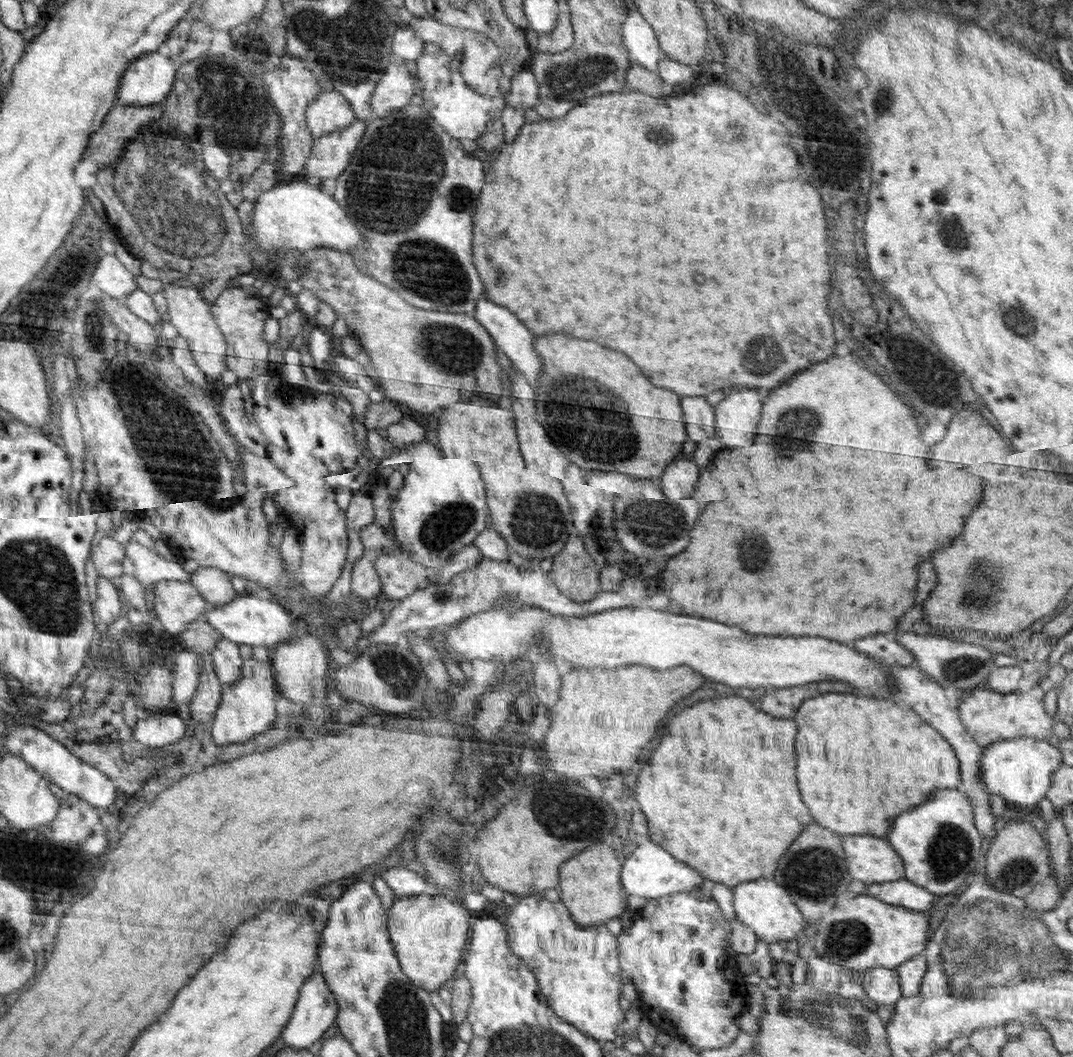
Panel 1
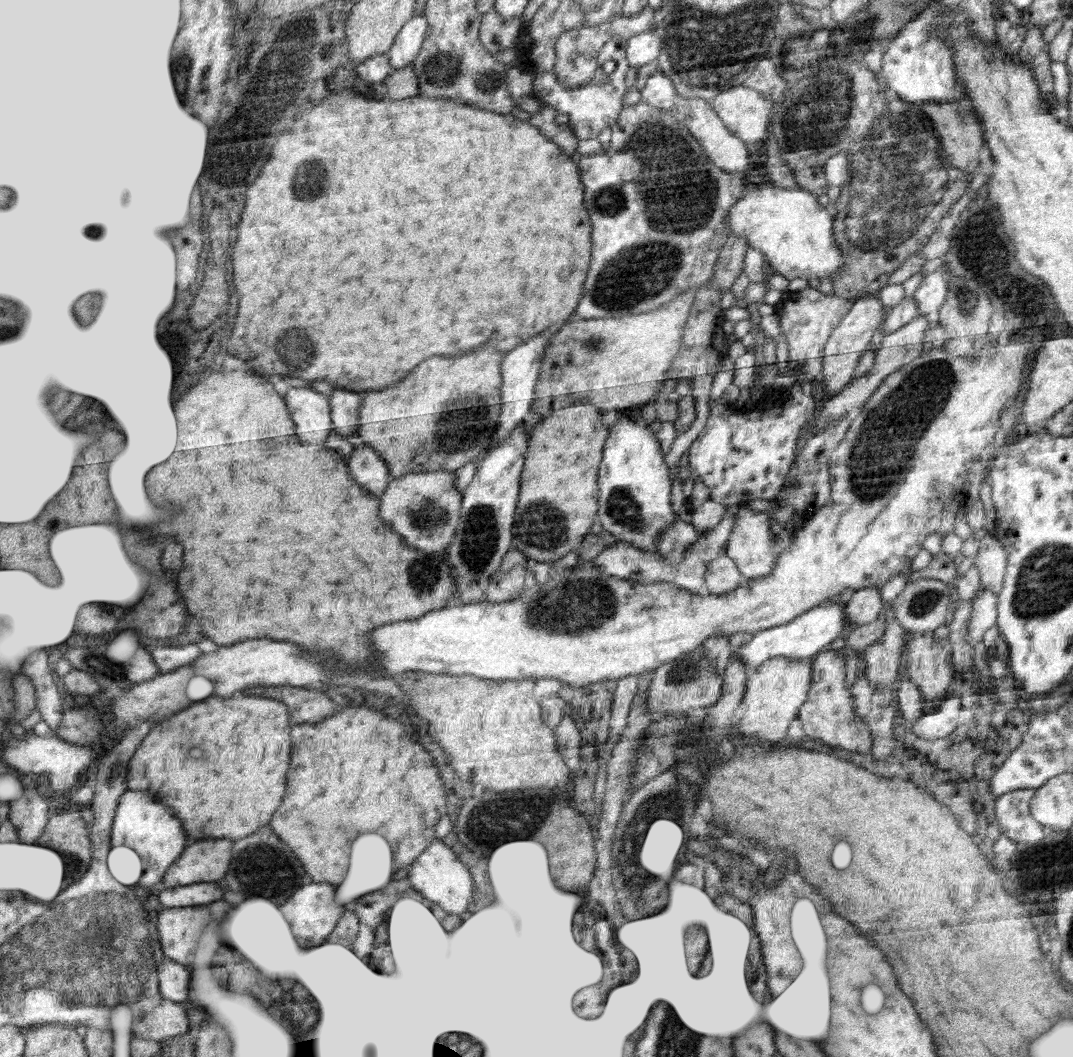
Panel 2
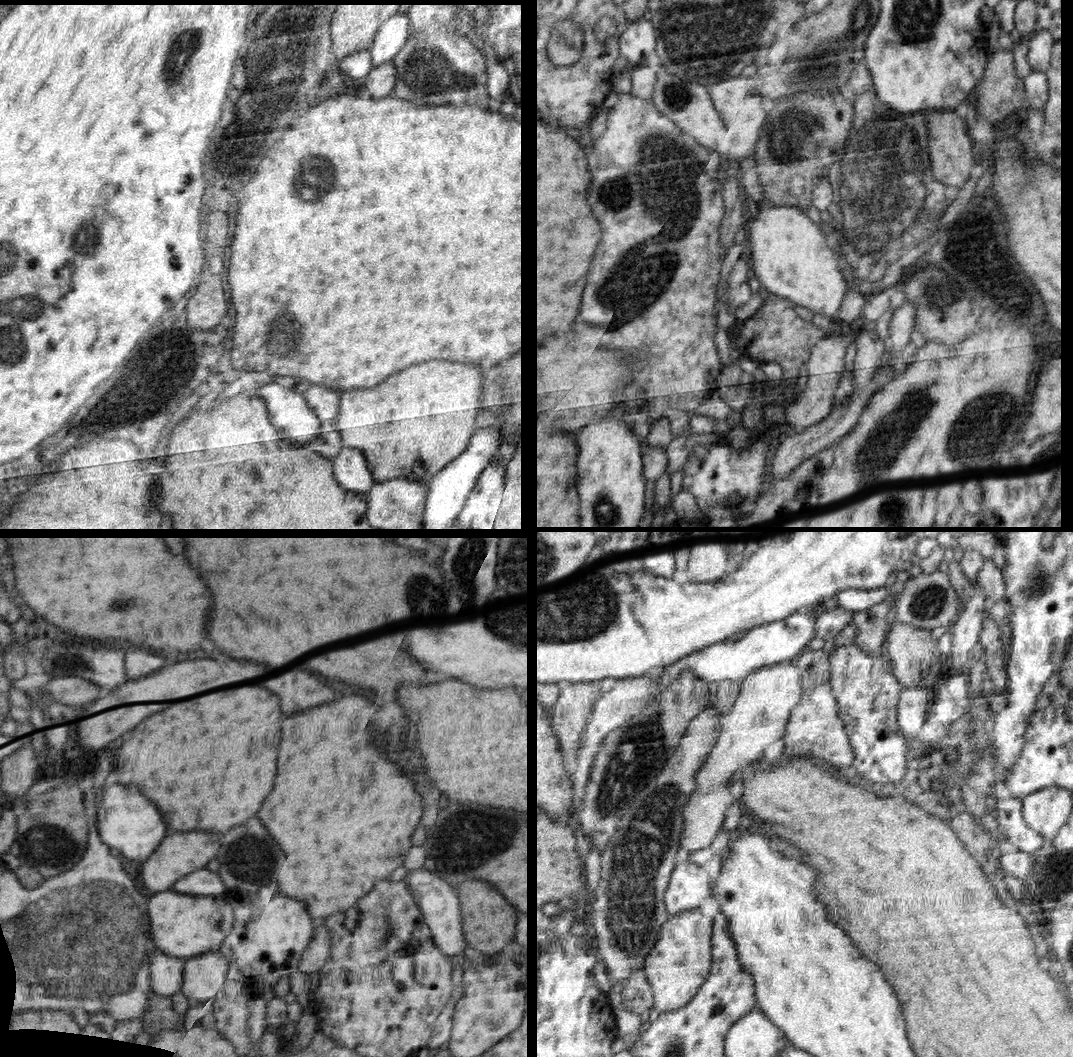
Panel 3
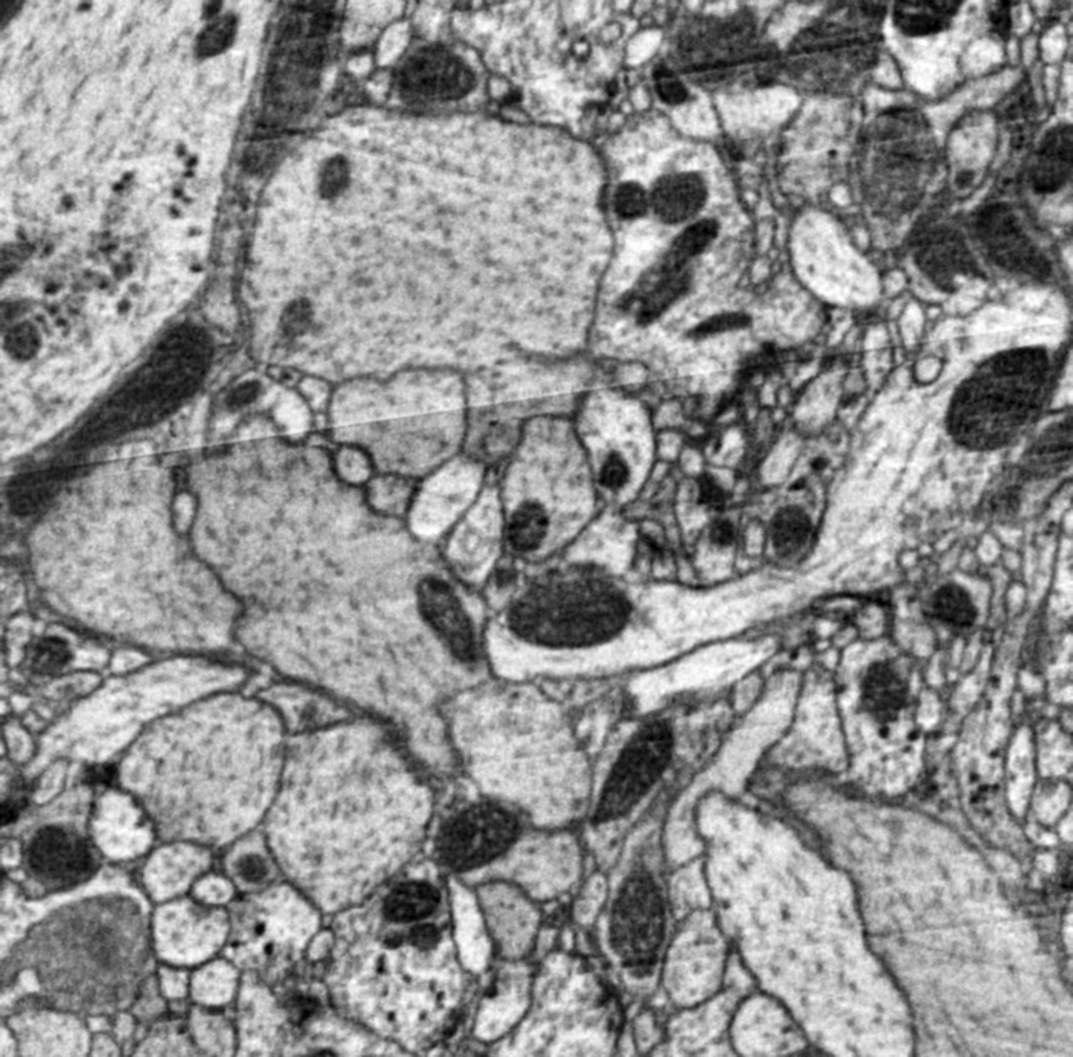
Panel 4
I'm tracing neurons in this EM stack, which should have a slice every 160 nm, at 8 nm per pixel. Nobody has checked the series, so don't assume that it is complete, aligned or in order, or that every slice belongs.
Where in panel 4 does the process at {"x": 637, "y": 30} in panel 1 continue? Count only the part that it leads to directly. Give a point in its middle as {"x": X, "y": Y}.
{"x": 390, "y": 45}

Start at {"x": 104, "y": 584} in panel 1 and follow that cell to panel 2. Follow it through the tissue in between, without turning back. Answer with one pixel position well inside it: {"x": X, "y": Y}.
{"x": 983, "y": 611}

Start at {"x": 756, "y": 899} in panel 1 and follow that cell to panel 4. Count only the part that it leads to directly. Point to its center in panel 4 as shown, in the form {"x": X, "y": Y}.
{"x": 269, "y": 930}

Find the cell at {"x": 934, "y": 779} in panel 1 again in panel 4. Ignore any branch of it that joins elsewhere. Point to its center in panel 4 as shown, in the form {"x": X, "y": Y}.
{"x": 204, "y": 776}

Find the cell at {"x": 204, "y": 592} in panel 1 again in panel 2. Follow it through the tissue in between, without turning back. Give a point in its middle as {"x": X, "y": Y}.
{"x": 866, "y": 605}

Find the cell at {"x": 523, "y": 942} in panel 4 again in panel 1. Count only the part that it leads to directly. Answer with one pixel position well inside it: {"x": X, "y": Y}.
{"x": 592, "y": 889}

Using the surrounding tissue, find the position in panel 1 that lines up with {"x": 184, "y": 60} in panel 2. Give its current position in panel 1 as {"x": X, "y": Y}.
{"x": 873, "y": 60}

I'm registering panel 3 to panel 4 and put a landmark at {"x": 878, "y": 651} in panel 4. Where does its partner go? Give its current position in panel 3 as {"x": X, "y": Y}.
{"x": 869, "y": 651}

